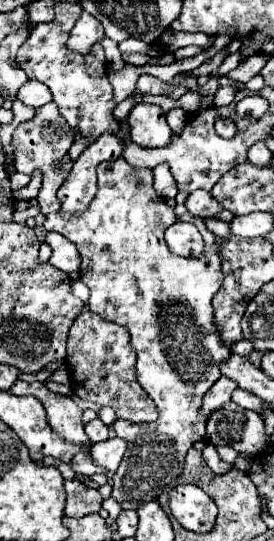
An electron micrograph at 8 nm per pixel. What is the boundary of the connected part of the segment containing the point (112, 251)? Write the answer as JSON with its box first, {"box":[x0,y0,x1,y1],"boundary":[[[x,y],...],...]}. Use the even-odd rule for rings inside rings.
{"box":[44,158,232,510],"boundary":[[[118,158],[114,162],[102,162],[98,166],[98,192],[80,216],[54,212],[54,218],[52,214],[46,216],[44,228],[48,232],[60,232],[64,238],[76,244],[82,258],[80,278],[90,288],[90,312],[118,326],[124,326],[130,332],[130,342],[138,356],[136,378],[160,410],[158,420],[150,424],[136,424],[126,420],[116,420],[112,424],[116,436],[128,442],[128,450],[112,478],[112,498],[120,504],[122,510],[136,510],[142,502],[158,500],[158,494],[162,494],[164,486],[168,486],[182,474],[182,462],[186,458],[186,452],[194,446],[194,442],[204,440],[206,420],[198,414],[202,398],[210,390],[210,386],[222,376],[220,366],[232,354],[226,346],[222,346],[218,330],[214,330],[212,298],[222,286],[222,258],[218,254],[218,242],[200,218],[192,214],[184,214],[182,218],[178,218],[174,210],[166,206],[164,198],[158,196],[152,188],[152,170],[134,168],[124,158]],[[178,220],[192,222],[204,236],[206,248],[200,258],[180,258],[168,250],[164,242],[164,230]]]}

